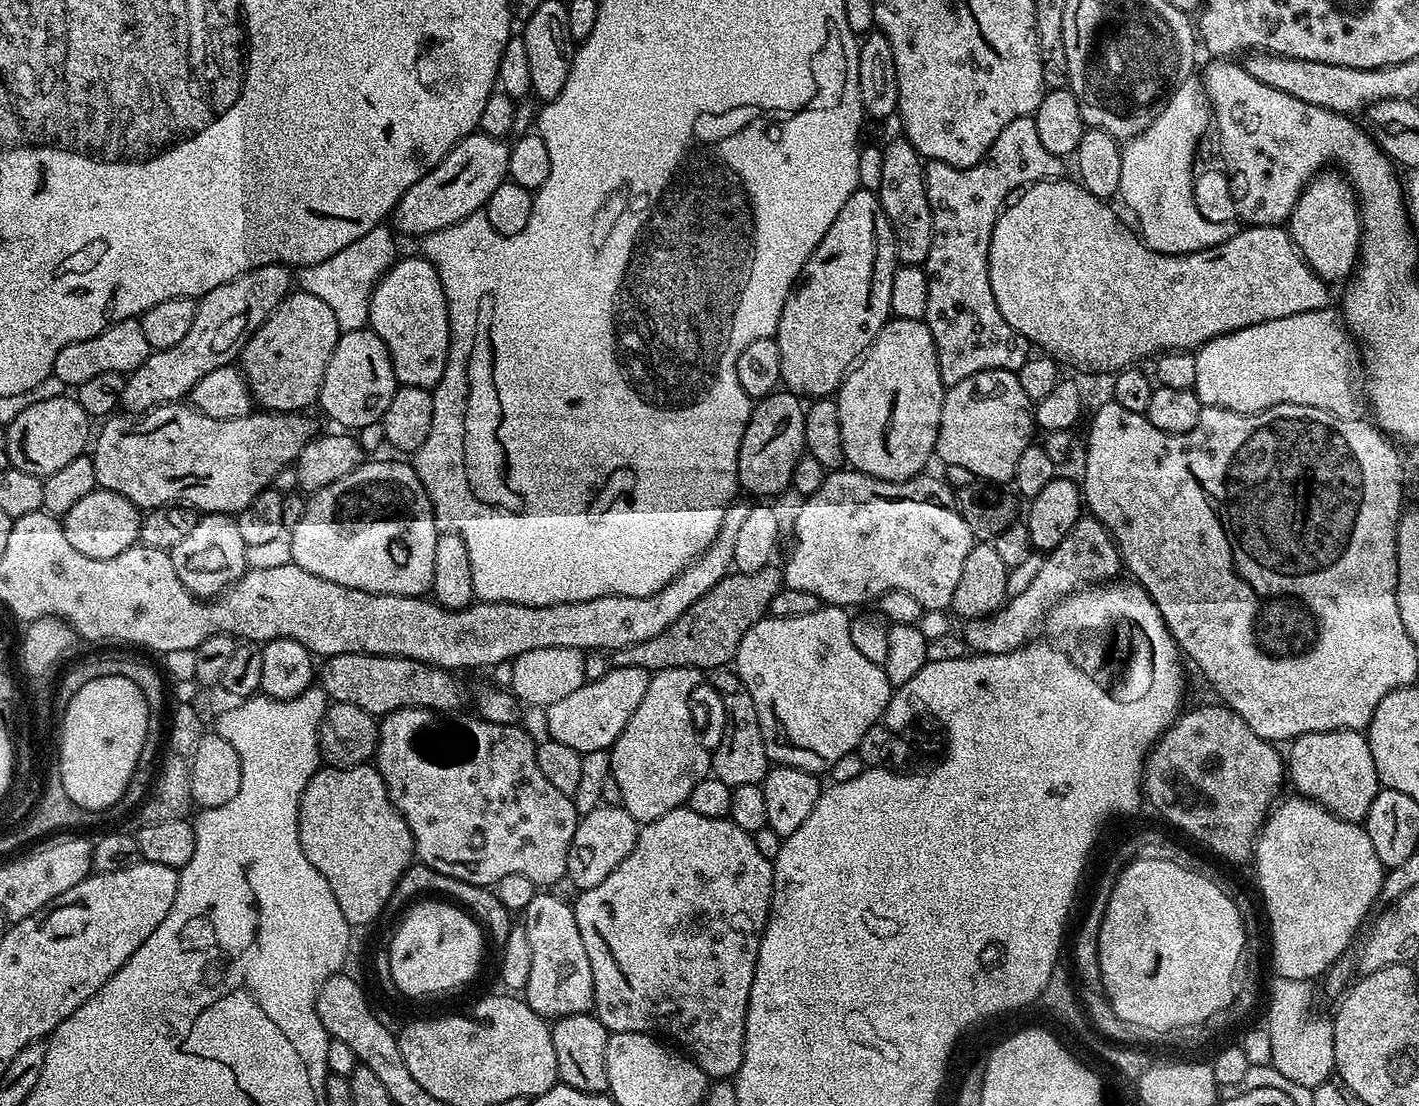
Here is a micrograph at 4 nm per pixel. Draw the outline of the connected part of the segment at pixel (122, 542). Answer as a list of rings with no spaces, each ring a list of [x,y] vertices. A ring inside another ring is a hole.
[[[97,487],[62,517],[66,542],[70,542],[78,554],[86,554],[86,558],[114,558],[139,541],[141,515],[141,509],[122,494]]]

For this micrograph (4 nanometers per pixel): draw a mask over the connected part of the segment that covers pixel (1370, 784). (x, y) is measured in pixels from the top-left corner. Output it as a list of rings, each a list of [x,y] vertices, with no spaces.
[[[1360,730],[1303,732],[1286,752],[1286,776],[1299,795],[1321,804],[1327,812],[1353,822],[1363,821],[1382,787],[1368,737]]]

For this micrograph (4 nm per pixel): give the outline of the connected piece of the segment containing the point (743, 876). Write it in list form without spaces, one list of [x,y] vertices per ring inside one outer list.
[[[688,807],[675,808],[670,810],[670,814],[662,814],[662,818],[651,820],[643,825],[638,834],[638,842],[634,842],[634,850],[626,858],[622,858],[620,865],[610,874],[606,874],[606,879],[598,882],[598,886],[585,888],[577,895],[574,911],[578,922],[578,934],[582,934],[582,946],[586,946],[586,958],[590,958],[590,970],[594,978],[594,994],[592,1002],[594,1005],[594,1015],[596,1019],[606,1026],[609,1033],[613,1032],[647,1032],[649,1034],[659,1034],[669,1041],[675,1042],[685,1053],[691,1054],[701,1070],[713,1081],[726,1080],[735,1077],[736,1072],[742,1066],[742,1054],[744,1053],[744,1027],[746,1026],[746,1010],[748,1009],[748,999],[750,998],[750,986],[754,982],[754,970],[758,962],[758,946],[760,945],[760,935],[764,933],[764,927],[768,921],[768,910],[772,907],[772,861],[762,858],[758,850],[753,833],[742,830],[733,820],[727,818],[702,818],[702,814],[694,814],[694,810]]]

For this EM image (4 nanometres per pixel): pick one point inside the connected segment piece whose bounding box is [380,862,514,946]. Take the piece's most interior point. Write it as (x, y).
(478, 900)

